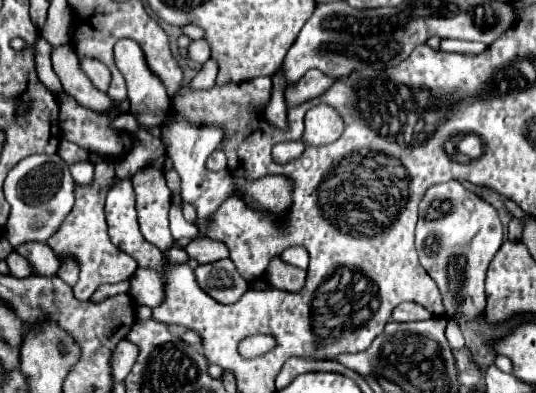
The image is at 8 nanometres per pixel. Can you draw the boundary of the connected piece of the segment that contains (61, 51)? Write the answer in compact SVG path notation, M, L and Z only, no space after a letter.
M63 45L59 49L53 49L51 61L53 61L53 71L61 79L65 93L71 95L81 107L91 109L95 113L111 113L111 111L117 111L119 115L127 113L129 99L115 101L107 93L101 93L89 85L85 75L81 75L79 57L71 45Z

